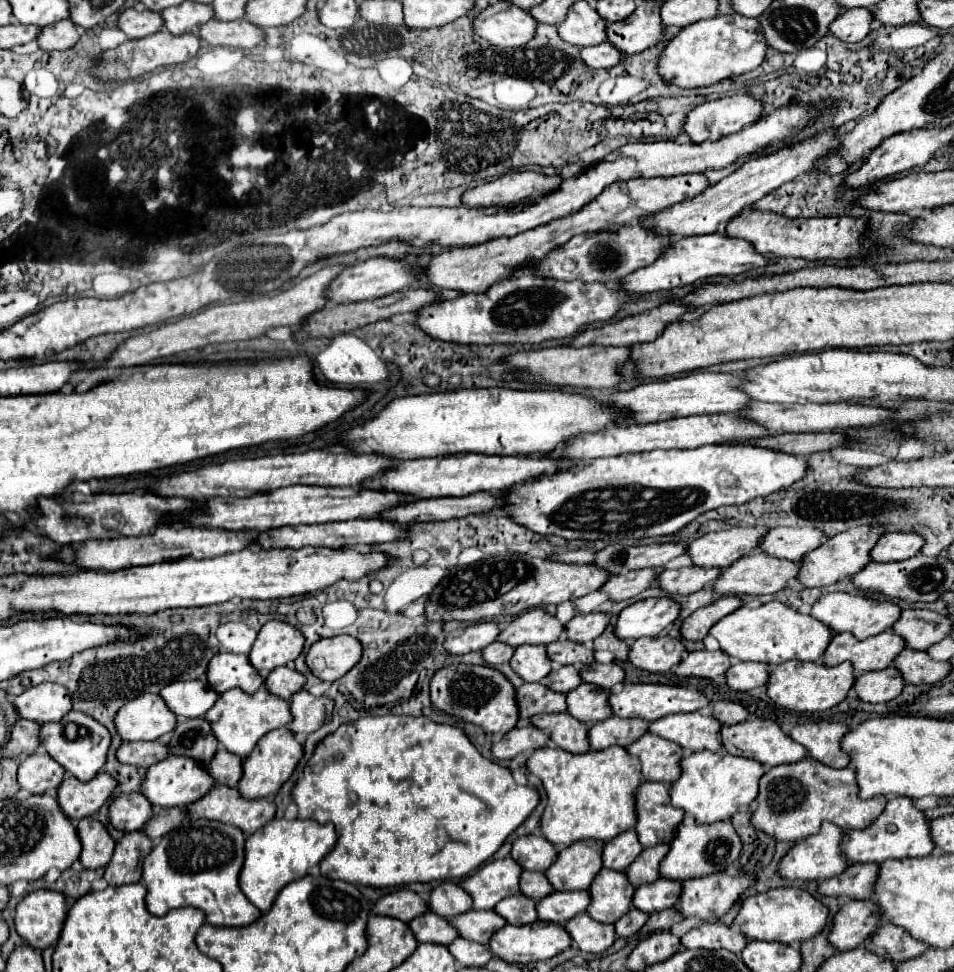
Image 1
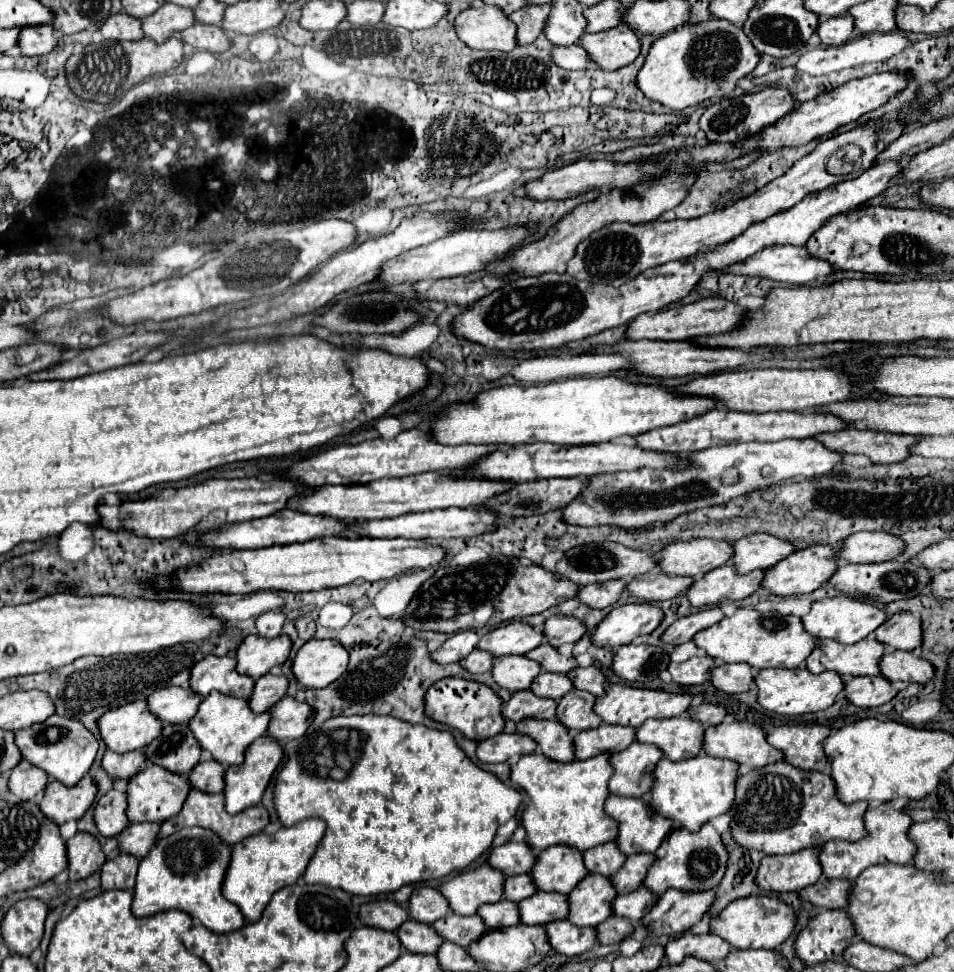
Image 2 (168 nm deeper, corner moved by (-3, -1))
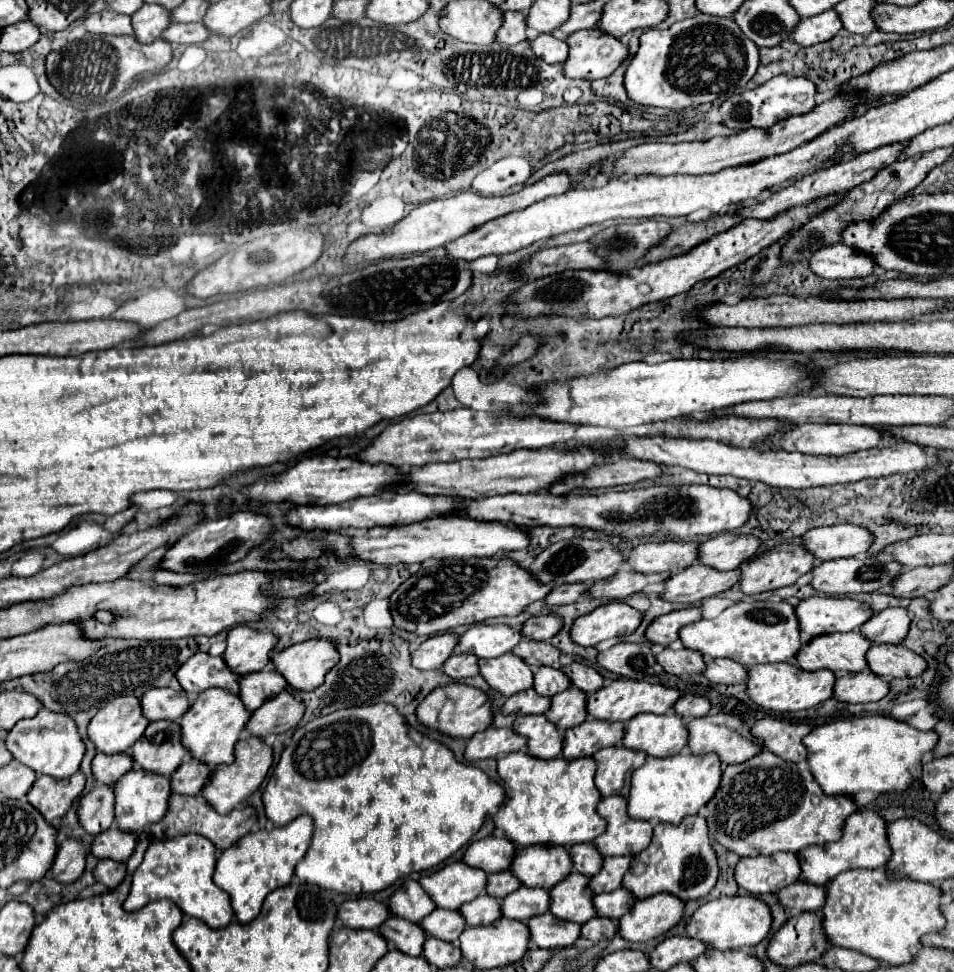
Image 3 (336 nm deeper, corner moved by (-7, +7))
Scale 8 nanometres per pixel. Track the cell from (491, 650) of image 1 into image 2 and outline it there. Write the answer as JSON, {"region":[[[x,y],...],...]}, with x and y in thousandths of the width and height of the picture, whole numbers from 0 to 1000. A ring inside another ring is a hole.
{"region":[[[496,669],[487,679],[481,681],[485,687],[490,687],[494,693],[502,693],[502,691],[513,691],[515,683],[517,683],[517,675],[513,675],[513,671],[500,671]]]}

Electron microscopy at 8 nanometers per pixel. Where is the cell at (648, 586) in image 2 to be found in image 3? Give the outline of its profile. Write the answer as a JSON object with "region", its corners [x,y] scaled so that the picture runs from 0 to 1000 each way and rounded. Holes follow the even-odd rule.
{"region":[[[649,586],[638,597],[628,597],[626,601],[617,603],[619,615],[638,615],[638,617],[653,617],[661,611],[672,609],[678,601],[687,601],[699,597],[701,591],[672,591],[664,586]]]}

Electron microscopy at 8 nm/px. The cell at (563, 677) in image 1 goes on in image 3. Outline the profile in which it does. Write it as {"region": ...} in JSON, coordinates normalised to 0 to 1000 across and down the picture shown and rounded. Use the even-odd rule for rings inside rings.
{"region":[[[573,685],[559,689],[559,698],[561,698],[561,704],[559,704],[561,712],[567,716],[573,716],[573,718],[578,718],[599,706],[596,700],[588,693],[588,689],[580,689]]]}

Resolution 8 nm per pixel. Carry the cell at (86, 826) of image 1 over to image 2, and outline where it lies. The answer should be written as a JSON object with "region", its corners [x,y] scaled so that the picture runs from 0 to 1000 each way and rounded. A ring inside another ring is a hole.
{"region":[[[81,856],[70,864],[72,883],[72,905],[87,905],[106,895],[110,889],[110,879],[104,864],[93,856]]]}

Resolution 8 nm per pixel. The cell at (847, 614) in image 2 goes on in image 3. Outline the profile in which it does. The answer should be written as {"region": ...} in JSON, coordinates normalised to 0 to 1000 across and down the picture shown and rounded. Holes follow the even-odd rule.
{"region":[[[850,613],[833,623],[838,648],[844,654],[898,648],[913,634],[913,626],[892,615]]]}

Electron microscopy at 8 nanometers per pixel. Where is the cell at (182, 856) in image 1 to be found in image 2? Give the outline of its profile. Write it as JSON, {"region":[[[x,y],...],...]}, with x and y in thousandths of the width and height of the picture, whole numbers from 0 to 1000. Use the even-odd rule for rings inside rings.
{"region":[[[190,852],[181,860],[167,864],[158,877],[146,887],[139,940],[160,942],[179,934],[196,938],[200,944],[211,947],[221,959],[244,959],[257,951],[248,930],[240,930],[232,922],[232,909],[242,885],[242,870],[236,868],[219,852]]]}

